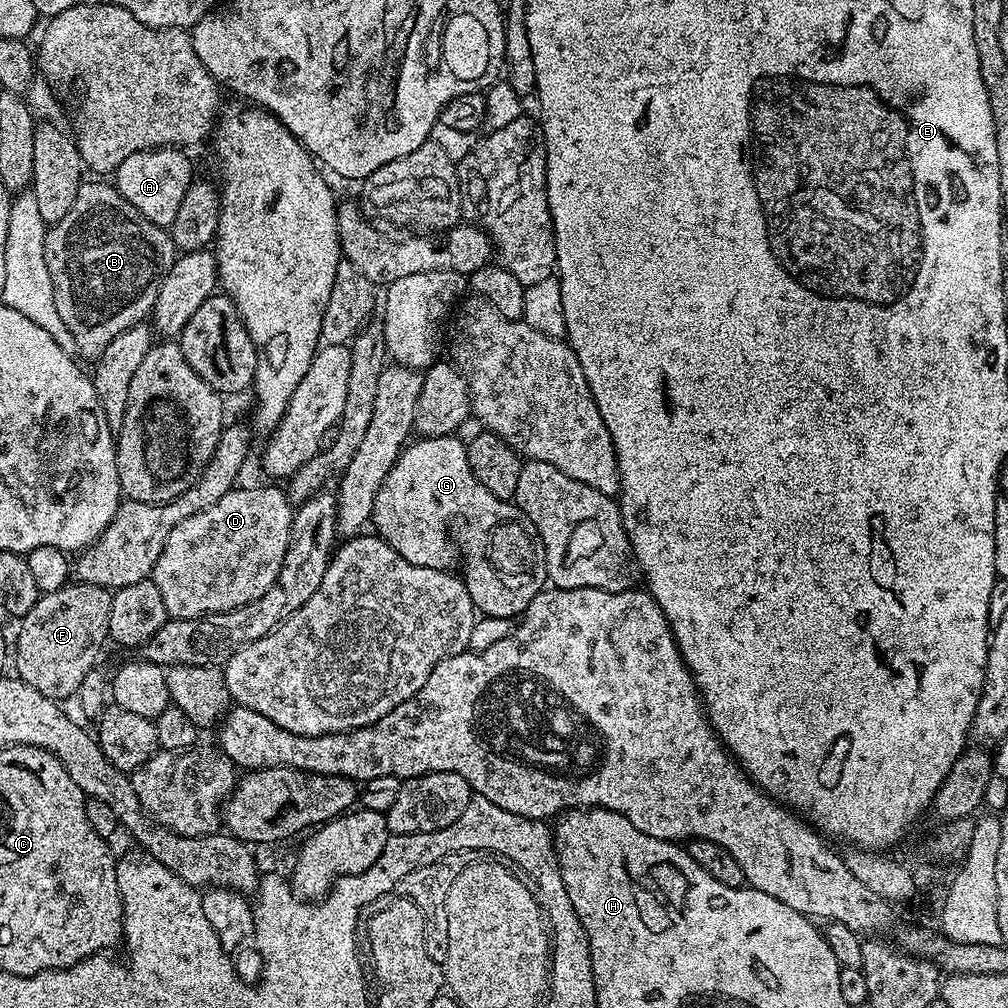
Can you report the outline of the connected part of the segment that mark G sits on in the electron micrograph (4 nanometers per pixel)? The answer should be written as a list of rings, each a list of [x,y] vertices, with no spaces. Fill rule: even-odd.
[[[455,434],[450,436],[425,436],[417,439],[417,441],[417,444],[415,442],[409,443],[401,452],[396,459],[395,466],[390,470],[390,474],[386,474],[386,478],[378,490],[378,498],[374,498],[374,510],[372,511],[370,524],[375,535],[379,536],[381,540],[385,540],[394,550],[398,550],[398,554],[402,554],[402,558],[406,558],[406,562],[410,562],[414,566],[448,570],[453,567],[451,564],[456,564],[460,560],[461,566],[464,567],[462,579],[477,613],[486,616],[519,617],[530,606],[533,598],[544,591],[548,580],[546,554],[542,546],[542,538],[538,534],[534,522],[530,522],[530,518],[526,518],[526,514],[516,507],[515,503],[494,498],[494,494],[490,494],[490,490],[486,490],[486,486],[482,486],[482,482],[478,482],[478,478],[474,478],[474,470],[470,470],[470,462],[468,461],[468,446],[463,444]]]

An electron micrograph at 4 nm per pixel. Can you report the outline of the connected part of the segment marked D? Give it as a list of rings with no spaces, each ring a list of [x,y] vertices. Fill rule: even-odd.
[[[237,486],[230,489],[226,494],[222,494],[222,498],[218,498],[218,502],[214,502],[214,506],[210,506],[198,514],[190,514],[190,518],[186,518],[186,522],[178,522],[178,526],[174,526],[174,530],[170,530],[170,538],[166,538],[166,546],[162,546],[162,554],[158,554],[158,562],[154,562],[154,570],[150,577],[154,586],[158,586],[158,590],[162,594],[162,602],[166,602],[169,617],[174,620],[208,618],[217,612],[229,612],[262,598],[262,594],[266,594],[266,590],[270,590],[270,586],[274,586],[274,582],[284,565],[286,550],[290,546],[293,511],[293,505],[290,503],[287,491],[283,487],[243,488],[243,486]]]

